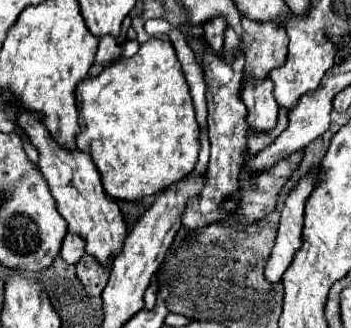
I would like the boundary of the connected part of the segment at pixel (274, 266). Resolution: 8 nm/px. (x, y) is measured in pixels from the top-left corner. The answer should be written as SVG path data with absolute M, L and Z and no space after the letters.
M316 171L310 177L304 177L294 193L286 199L286 209L280 217L280 229L276 237L276 245L272 249L270 261L266 263L266 279L276 283L282 279L284 271L292 263L294 253L300 249L300 233L302 233L302 215L304 215L304 203L308 195L312 193L316 183Z

